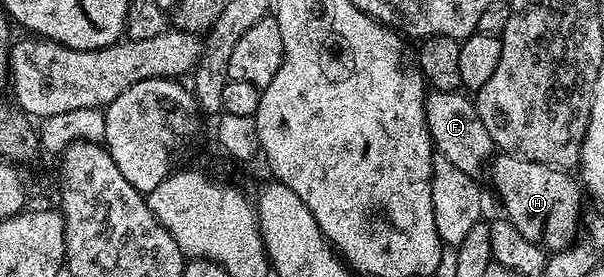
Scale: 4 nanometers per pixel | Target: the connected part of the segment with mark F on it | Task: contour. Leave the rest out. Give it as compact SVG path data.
M431 91L426 98L426 129L430 131L430 141L434 143L437 155L442 156L452 166L464 170L464 174L475 178L487 171L488 165L495 155L492 134L488 134L484 122L480 122L475 101L470 100L461 91Z

